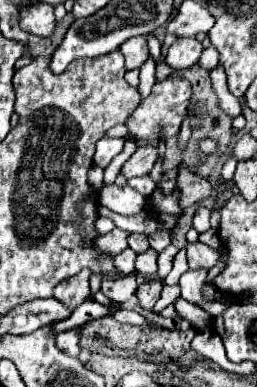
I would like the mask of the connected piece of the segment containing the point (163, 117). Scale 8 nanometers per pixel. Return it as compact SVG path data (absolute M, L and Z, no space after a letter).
M168 77L162 81L156 81L152 87L152 93L136 107L136 111L126 121L126 127L134 139L142 141L160 141L178 135L180 123L186 117L188 103L190 103L190 83L182 77Z

